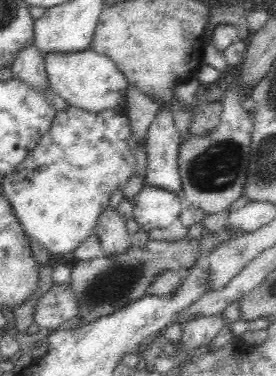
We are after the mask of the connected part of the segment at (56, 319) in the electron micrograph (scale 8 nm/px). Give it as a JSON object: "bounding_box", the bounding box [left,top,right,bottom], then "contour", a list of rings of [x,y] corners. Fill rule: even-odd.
{"bounding_box":[33,284,79,330],"contour":[[[53,284],[37,302],[33,323],[38,329],[54,330],[72,319],[78,310],[79,301],[70,284]]]}

